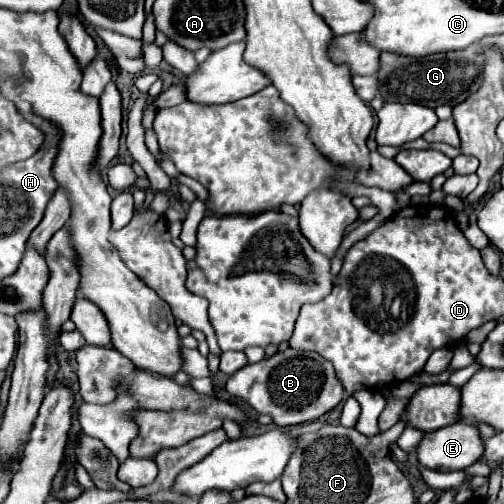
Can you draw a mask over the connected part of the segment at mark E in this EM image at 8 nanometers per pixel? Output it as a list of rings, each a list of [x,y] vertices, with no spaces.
[[[460,420],[426,434],[416,454],[432,470],[464,470],[482,458],[484,440],[478,426]]]

